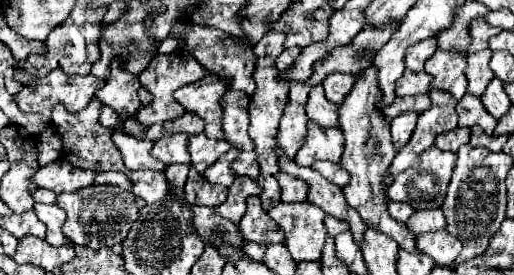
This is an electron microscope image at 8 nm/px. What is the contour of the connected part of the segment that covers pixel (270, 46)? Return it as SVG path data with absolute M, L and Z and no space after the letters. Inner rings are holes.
M269 29L267 35L259 41L259 45L253 47L257 61L255 61L255 83L257 83L257 91L249 103L249 115L251 115L251 125L249 125L249 137L255 143L255 155L257 155L257 163L261 167L261 175L257 177L257 183L261 187L259 199L261 199L261 207L267 213L275 203L279 203L279 185L277 185L277 173L279 173L279 165L277 165L277 155L275 155L275 147L277 147L277 127L279 127L279 119L283 115L283 109L287 105L287 97L289 97L289 87L281 81L277 81L277 69L275 69L275 57L283 51L283 41L285 41L287 33L285 31L275 31Z

